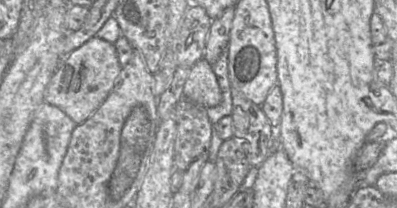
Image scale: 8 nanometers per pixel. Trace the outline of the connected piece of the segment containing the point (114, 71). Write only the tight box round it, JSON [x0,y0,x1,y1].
[45,37,122,125]

